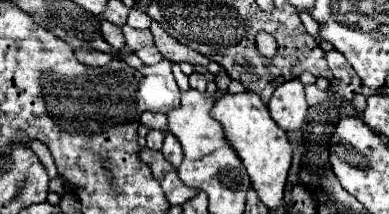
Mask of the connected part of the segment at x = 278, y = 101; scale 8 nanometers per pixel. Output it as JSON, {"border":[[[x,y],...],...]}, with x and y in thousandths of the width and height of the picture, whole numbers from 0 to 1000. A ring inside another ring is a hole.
{"border":[[[746,369],[710,407],[689,519],[699,556],[730,612],[761,612],[787,575],[787,463],[781,463],[781,397],[766,369]]]}

